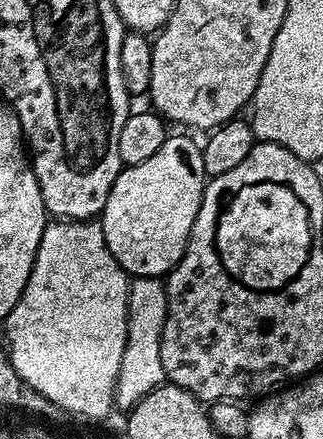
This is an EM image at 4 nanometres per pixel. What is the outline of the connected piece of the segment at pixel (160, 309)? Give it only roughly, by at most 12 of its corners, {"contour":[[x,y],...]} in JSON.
{"contour":[[134,278],[114,389],[128,412],[166,382],[162,278]]}

